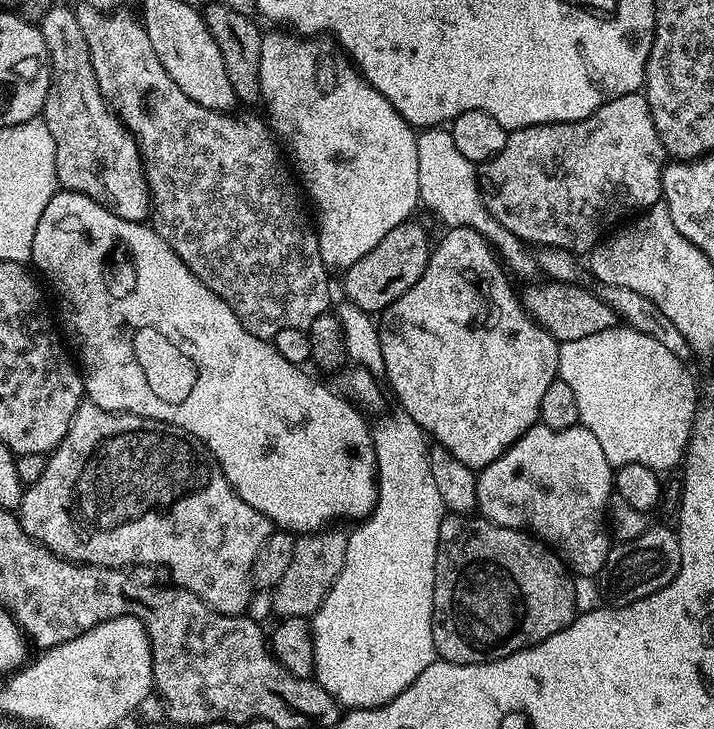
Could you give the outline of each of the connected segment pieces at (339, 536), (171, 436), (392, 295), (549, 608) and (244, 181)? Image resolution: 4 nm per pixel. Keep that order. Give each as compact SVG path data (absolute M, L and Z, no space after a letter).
M321 530L311 534L300 534L296 536L294 542L294 559L290 561L290 567L286 570L286 575L282 577L282 582L278 582L276 587L271 589L272 612L277 617L302 616L311 617L320 609L320 604L326 598L326 594L334 586L338 574L342 574L342 566L346 562L346 546L348 545L348 532L328 532L332 530Z
M82 402L70 422L70 430L66 438L53 448L48 456L46 470L42 470L42 478L38 482L27 485L24 497L18 507L18 519L20 525L40 544L47 546L49 550L62 556L66 560L74 560L81 564L97 564L103 568L124 568L132 566L128 564L161 564L168 568L175 583L179 587L190 590L195 596L201 596L205 604L209 604L216 612L227 616L238 616L248 611L248 604L252 600L254 585L252 582L252 567L258 557L262 546L270 539L274 531L274 525L266 514L254 510L230 486L226 474L220 468L220 464L210 454L210 450L194 434L190 434L181 428L175 428L173 424L167 424L161 420L151 420L145 416L130 416L119 412L108 412L105 408L99 408L91 402Z
M409 218L403 224L394 226L366 258L358 258L354 266L350 266L343 273L344 292L347 303L358 306L369 314L379 314L386 306L393 304L418 278L422 278L422 270L426 270L430 240L428 244L428 232L420 224L415 224L415 219Z
M448 514L438 530L438 550L436 551L436 573L434 574L434 606L432 607L432 637L436 647L436 655L451 664L489 664L491 660L501 660L523 648L533 648L538 642L550 638L550 634L558 634L578 613L574 602L574 576L567 564L535 536L519 529L498 526L485 520L479 514Z
M87 2L75 5L74 11L78 18L79 29L82 30L83 37L86 38L86 45L89 46L90 60L93 63L94 75L101 88L101 93L112 111L119 116L128 131L135 136L136 143L140 145L144 157L144 175L148 178L148 191L152 197L151 227L155 228L157 234L172 247L174 254L178 254L178 258L182 258L182 262L186 262L188 269L203 284L210 286L210 290L214 290L214 294L218 294L218 298L222 298L226 302L226 306L230 306L230 310L234 310L238 322L242 322L242 326L246 326L246 330L250 330L250 334L271 341L272 336L278 334L278 330L287 328L307 330L310 322L314 322L314 318L329 311L328 276L330 276L330 269L322 262L314 220L306 207L305 197L302 195L293 173L291 171L288 173L284 169L283 162L280 161L280 152L276 149L278 140L273 129L263 119L261 119L262 121L248 120L243 124L242 121L235 120L235 115L226 112L211 112L198 106L198 102L186 98L186 94L182 94L182 90L178 90L178 82L174 82L174 78L170 78L170 74L166 74L166 70L162 70L162 62L158 62L158 54L154 54L154 46L150 46L150 34L137 17L135 20L134 17L122 16L118 14L119 12L109 14L107 11L90 6Z

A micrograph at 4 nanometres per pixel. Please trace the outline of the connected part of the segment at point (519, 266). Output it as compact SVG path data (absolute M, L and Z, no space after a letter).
M442 126L423 129L417 135L416 141L421 205L434 212L445 223L445 227L468 228L476 233L482 233L515 279L518 277L524 280L523 282L531 281L532 272L537 271L535 255L529 250L525 241L507 230L506 226L486 209L481 197L477 167L459 153L452 132Z

